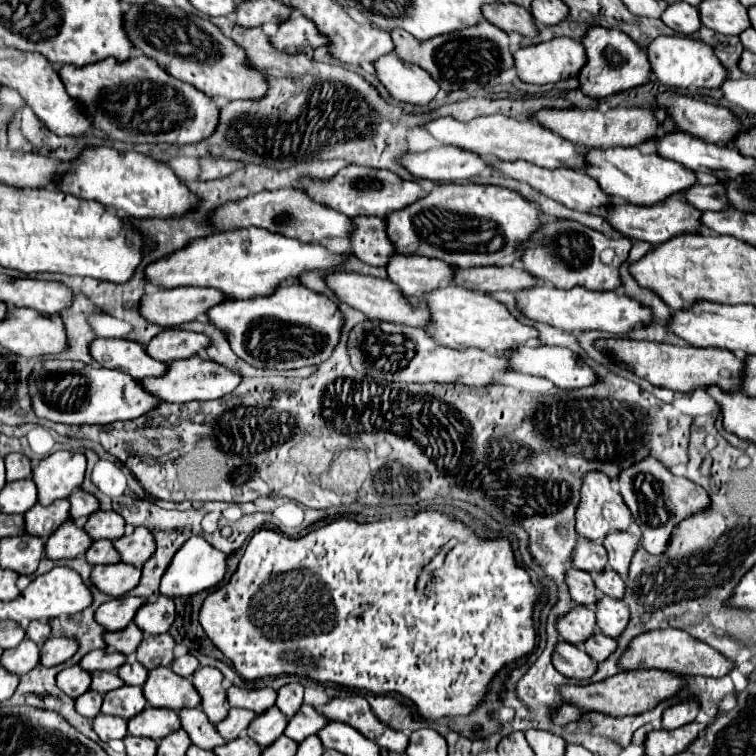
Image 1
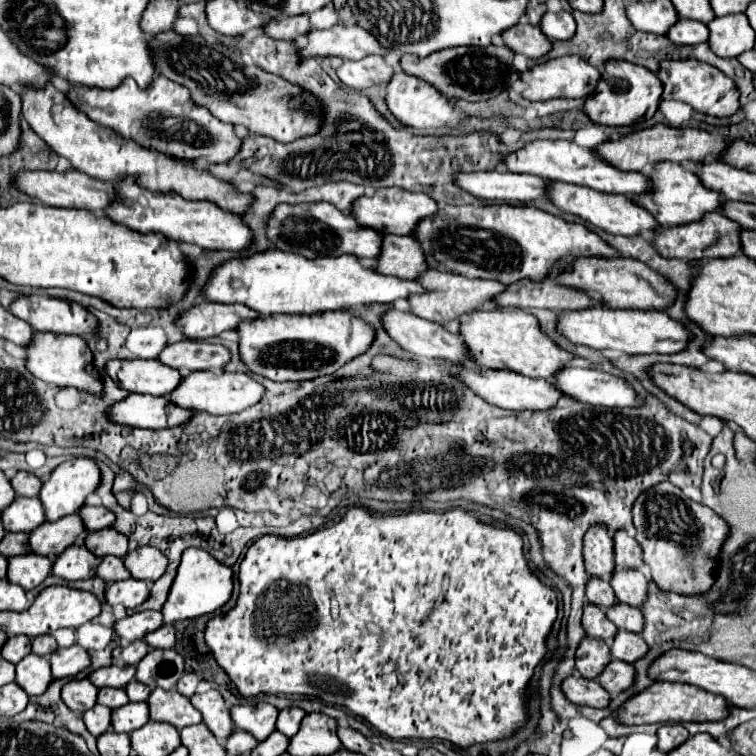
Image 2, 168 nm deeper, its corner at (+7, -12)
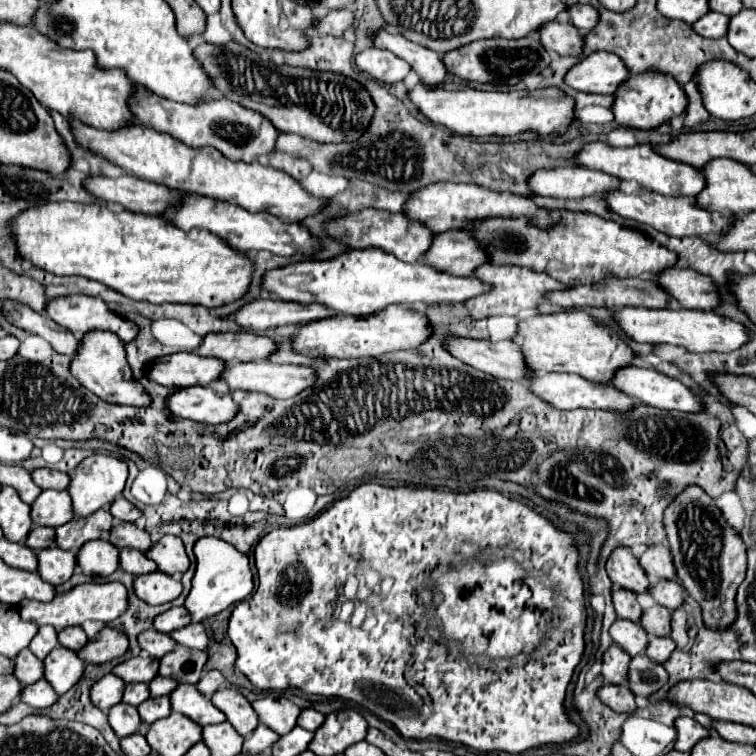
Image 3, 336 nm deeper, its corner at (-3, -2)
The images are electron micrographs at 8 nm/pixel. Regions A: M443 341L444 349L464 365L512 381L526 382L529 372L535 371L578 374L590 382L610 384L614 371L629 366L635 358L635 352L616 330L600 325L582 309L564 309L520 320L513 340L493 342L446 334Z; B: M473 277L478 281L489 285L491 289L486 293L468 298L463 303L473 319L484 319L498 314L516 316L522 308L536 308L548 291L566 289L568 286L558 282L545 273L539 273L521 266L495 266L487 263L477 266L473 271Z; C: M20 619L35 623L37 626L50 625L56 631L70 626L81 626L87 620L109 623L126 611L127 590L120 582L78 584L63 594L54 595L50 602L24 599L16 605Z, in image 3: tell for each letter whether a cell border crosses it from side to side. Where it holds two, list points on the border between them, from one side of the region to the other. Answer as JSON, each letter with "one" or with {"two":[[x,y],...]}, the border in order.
{"A":{"two":[[512,341],[518,346],[528,372]]},"B":"one","C":"one"}

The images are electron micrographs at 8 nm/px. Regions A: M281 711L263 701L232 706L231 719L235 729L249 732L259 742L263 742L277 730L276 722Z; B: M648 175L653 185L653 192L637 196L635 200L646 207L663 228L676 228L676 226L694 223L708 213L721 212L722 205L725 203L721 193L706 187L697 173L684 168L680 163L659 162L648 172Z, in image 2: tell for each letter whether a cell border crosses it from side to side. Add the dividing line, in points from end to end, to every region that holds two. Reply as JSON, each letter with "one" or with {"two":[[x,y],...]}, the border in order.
{"A":"one","B":"one"}

